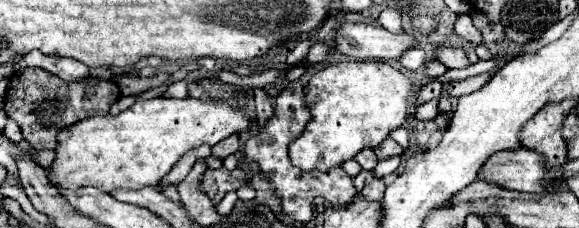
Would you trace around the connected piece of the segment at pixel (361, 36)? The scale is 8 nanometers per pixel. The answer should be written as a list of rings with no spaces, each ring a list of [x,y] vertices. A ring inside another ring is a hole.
[[[342,24],[336,30],[334,50],[354,60],[398,60],[408,48],[414,46],[414,36],[392,34],[374,24]]]

